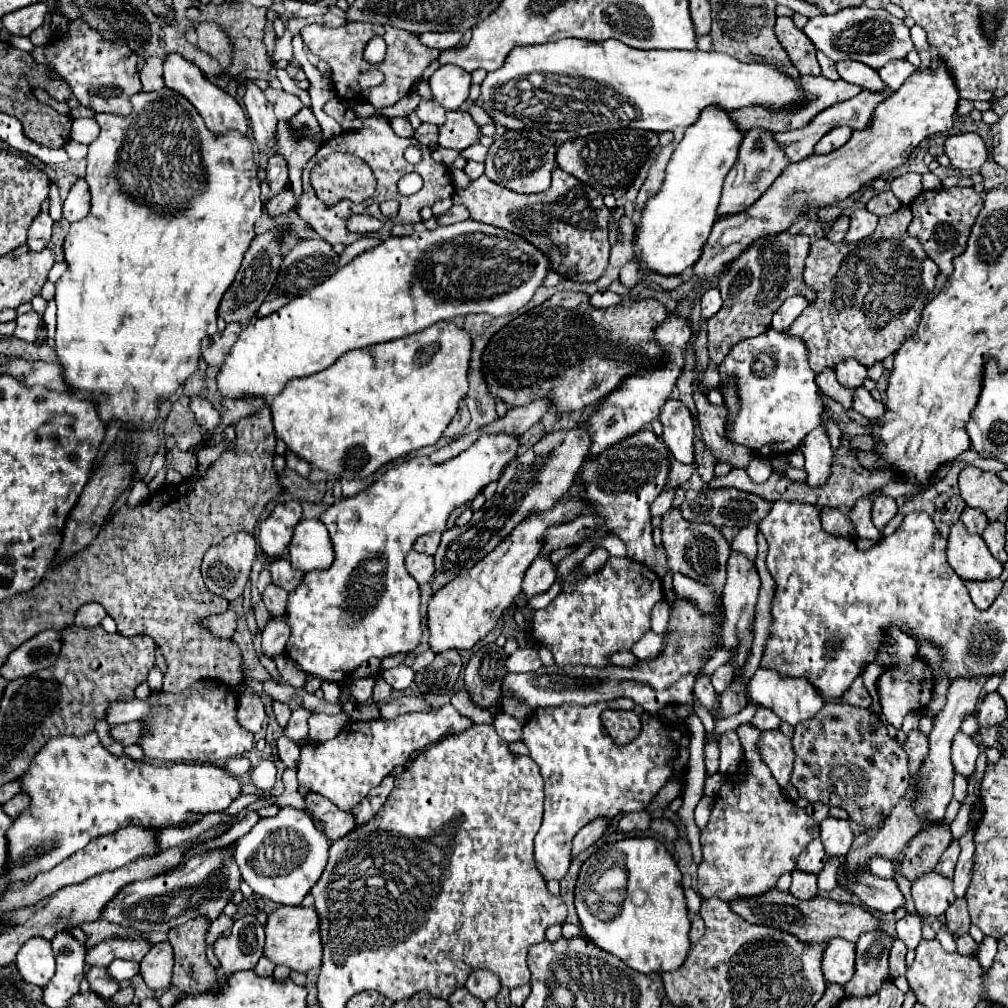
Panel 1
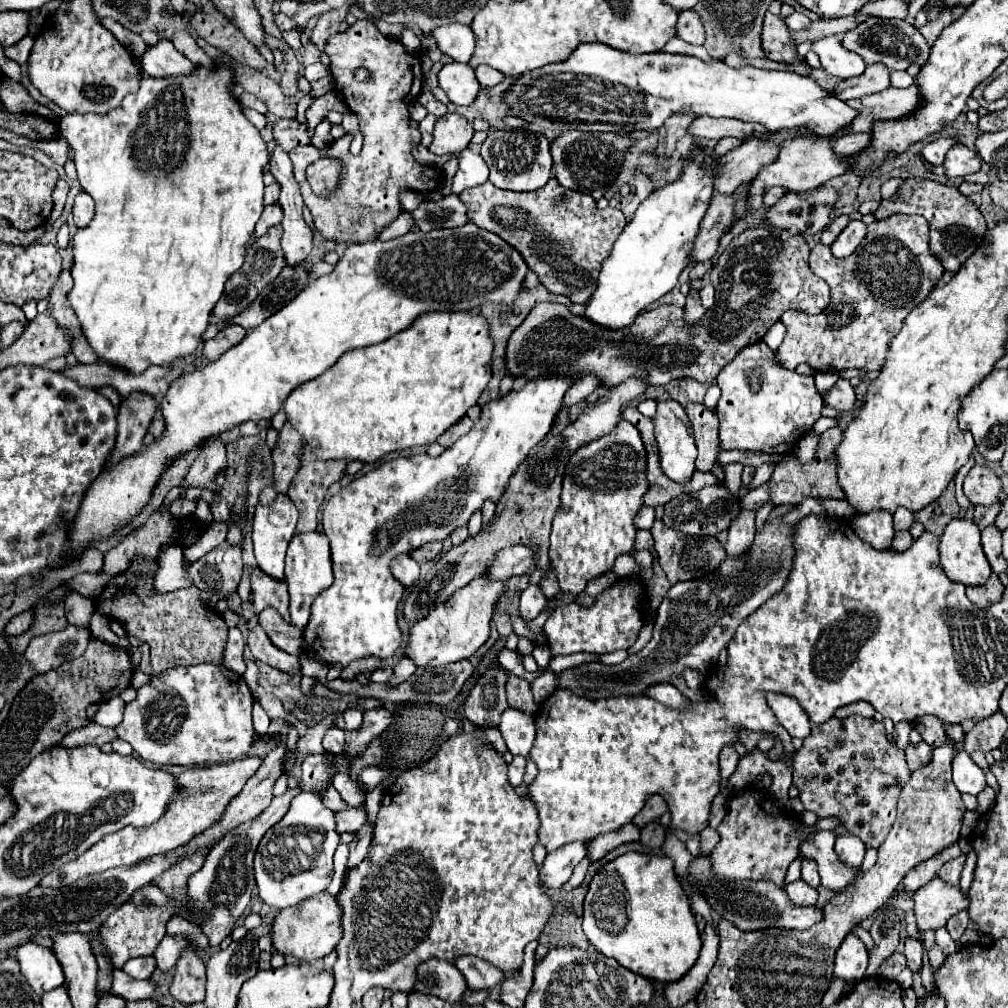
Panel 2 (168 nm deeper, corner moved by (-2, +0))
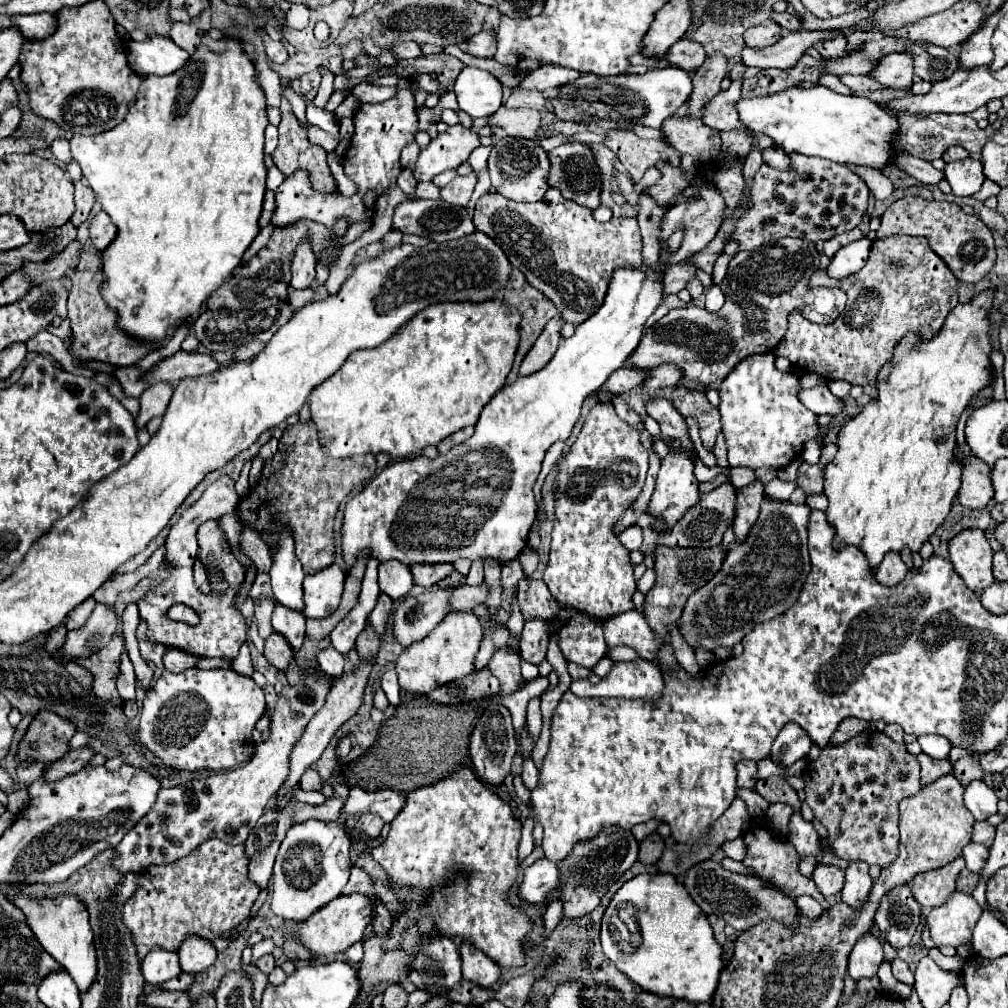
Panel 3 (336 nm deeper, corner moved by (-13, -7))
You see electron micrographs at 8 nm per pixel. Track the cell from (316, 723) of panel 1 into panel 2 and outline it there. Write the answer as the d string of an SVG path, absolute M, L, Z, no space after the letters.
M337 726L329 728L325 738L323 738L323 748L329 754L341 754L343 752L343 744L345 744L345 732L339 730Z

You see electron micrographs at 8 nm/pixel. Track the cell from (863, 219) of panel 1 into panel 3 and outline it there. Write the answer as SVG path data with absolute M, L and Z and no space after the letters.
M864 235L858 241L852 241L848 245L844 245L830 261L830 265L826 267L828 275L834 279L840 277L848 277L856 271L860 271L860 267L868 261L868 253L870 253L870 245L872 241Z

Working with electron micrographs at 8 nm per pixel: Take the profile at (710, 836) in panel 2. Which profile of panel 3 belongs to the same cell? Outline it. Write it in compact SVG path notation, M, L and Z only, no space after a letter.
M736 837L736 839L732 839L732 841L726 841L726 843L722 845L722 851L724 851L730 859L734 859L734 861L742 861L742 859L744 859L744 841L742 841L742 837Z

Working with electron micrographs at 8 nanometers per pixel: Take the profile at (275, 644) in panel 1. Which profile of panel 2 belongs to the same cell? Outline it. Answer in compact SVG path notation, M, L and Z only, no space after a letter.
M307 532L299 534L291 540L287 558L285 558L285 582L289 586L291 596L291 624L297 628L305 628L309 620L309 608L315 602L317 594L321 590L329 588L333 584L333 572L331 572L331 552L329 552L329 540L323 532Z

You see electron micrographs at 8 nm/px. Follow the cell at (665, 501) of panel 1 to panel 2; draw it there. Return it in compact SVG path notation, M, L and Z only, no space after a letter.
M649 506L641 508L633 522L637 522L637 530L649 530L653 526L653 522L655 522L655 510L649 508Z

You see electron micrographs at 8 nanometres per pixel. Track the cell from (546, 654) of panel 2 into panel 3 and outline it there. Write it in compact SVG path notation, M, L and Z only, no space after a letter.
M540 697L532 699L528 703L528 717L526 717L532 733L536 733L536 739L540 737L540 729L542 729L542 717L540 717Z

